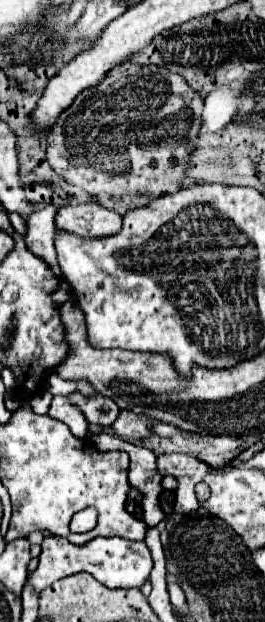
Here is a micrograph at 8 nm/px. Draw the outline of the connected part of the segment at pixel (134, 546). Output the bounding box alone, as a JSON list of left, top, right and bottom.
[32,534,152,592]

